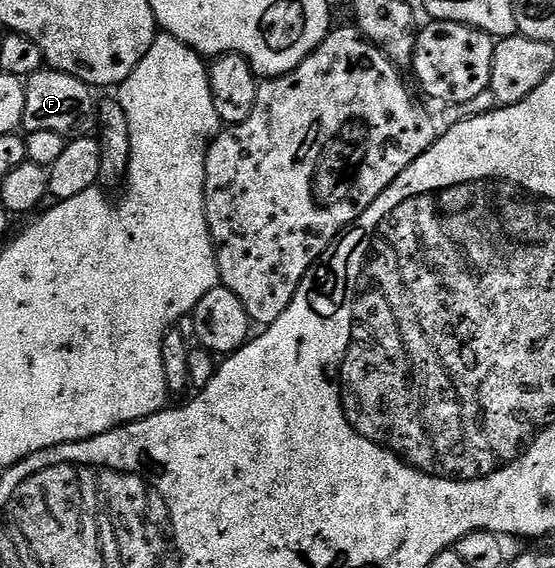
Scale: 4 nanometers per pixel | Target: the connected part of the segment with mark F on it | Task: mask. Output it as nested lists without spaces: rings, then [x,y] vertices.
[[[42,69],[29,76],[25,84],[27,109],[23,113],[26,132],[46,131],[66,137],[85,137],[97,127],[97,108],[89,84],[62,71]]]

